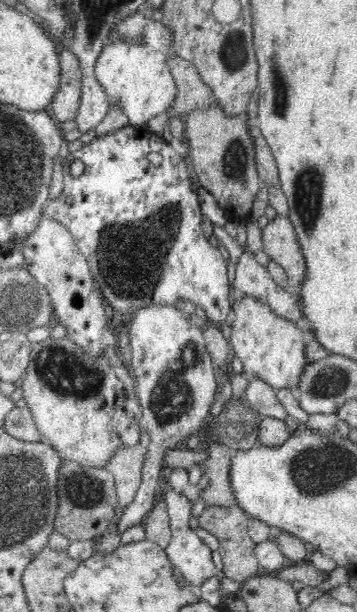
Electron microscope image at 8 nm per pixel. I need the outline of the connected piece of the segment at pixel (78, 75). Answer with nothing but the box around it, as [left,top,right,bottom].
[46,51,82,123]

